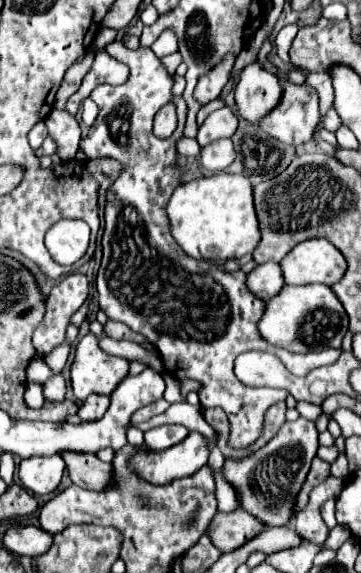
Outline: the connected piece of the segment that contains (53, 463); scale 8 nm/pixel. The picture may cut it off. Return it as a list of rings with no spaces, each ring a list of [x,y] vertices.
[[[59,454],[53,456],[35,456],[19,462],[19,484],[31,490],[33,494],[51,494],[63,476],[65,462]]]

